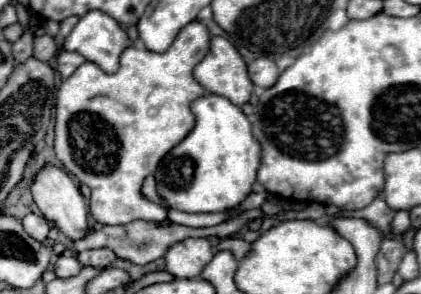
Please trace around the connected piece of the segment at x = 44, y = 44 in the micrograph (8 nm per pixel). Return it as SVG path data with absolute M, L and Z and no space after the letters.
M42 35L34 39L34 57L40 61L50 61L58 53L58 47L54 43L54 37Z

